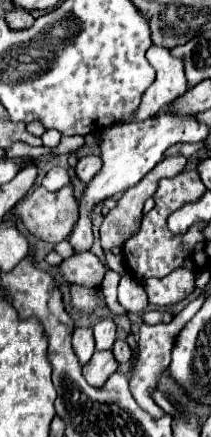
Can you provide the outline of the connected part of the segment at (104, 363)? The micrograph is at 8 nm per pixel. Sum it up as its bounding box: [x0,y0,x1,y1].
[82,351,118,387]

